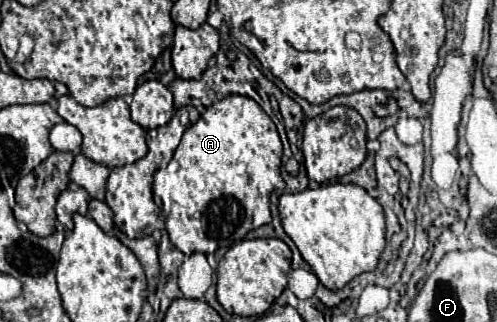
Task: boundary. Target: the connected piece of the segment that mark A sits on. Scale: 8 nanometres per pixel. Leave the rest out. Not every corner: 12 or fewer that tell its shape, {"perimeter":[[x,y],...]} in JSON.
{"perimeter":[[248,96],[156,172],[170,242],[212,254],[270,222],[282,142]]}

